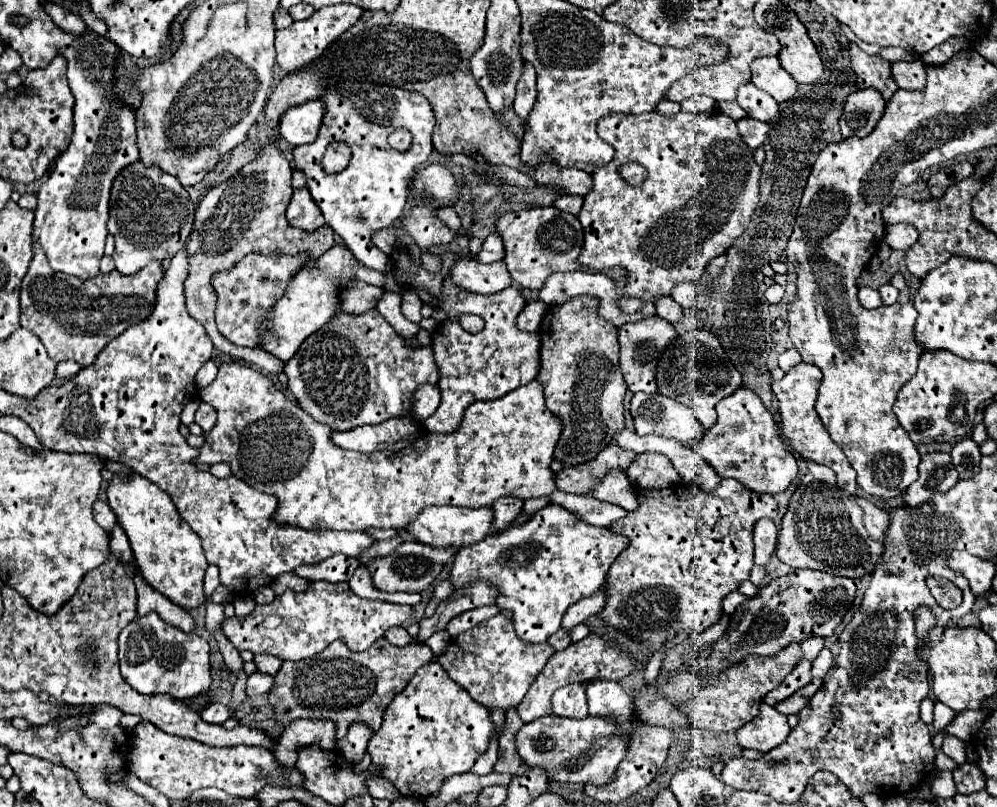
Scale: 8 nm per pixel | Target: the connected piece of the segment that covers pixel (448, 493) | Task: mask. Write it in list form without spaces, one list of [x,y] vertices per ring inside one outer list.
[[[239,361],[221,363],[213,383],[199,391],[199,399],[217,411],[217,423],[211,431],[203,433],[207,443],[199,449],[195,463],[229,463],[235,477],[243,479],[257,491],[271,493],[279,499],[275,519],[279,523],[293,523],[301,529],[347,529],[363,531],[367,527],[403,529],[415,519],[417,511],[425,505],[457,505],[457,507],[491,507],[499,497],[549,497],[551,503],[575,513],[589,525],[609,527],[613,521],[625,517],[625,509],[595,501],[583,495],[569,495],[555,487],[551,477],[551,453],[561,435],[561,421],[545,407],[543,389],[537,379],[527,383],[501,399],[475,401],[467,407],[461,429],[451,435],[433,435],[422,430],[417,441],[401,453],[357,453],[345,451],[331,443],[331,429],[309,417],[297,403],[289,401],[275,383]]]

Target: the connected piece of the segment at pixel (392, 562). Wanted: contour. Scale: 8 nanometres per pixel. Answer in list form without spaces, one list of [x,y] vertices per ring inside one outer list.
[[[417,541],[403,543],[395,553],[369,563],[369,571],[373,575],[373,583],[381,591],[407,591],[407,593],[421,593],[425,591],[441,573],[441,569],[455,557],[457,549],[433,549],[431,545],[421,545]]]

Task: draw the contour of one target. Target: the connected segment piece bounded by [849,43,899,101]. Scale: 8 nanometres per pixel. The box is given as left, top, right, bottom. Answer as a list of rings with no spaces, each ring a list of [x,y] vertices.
[[[851,43],[849,53],[853,71],[857,73],[857,85],[873,87],[885,97],[885,101],[889,101],[891,95],[899,89],[897,83],[891,79],[891,65],[879,55],[867,55],[855,43]]]

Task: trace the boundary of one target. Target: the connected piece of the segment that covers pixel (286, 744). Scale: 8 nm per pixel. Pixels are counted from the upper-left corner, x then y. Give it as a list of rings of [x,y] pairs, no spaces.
[[[301,719],[301,721],[293,721],[293,725],[287,725],[277,749],[273,751],[275,759],[287,767],[293,767],[297,761],[297,749],[303,745],[313,745],[317,743],[321,749],[331,751],[337,745],[337,737],[335,737],[335,725],[333,721],[309,721],[309,719]]]

